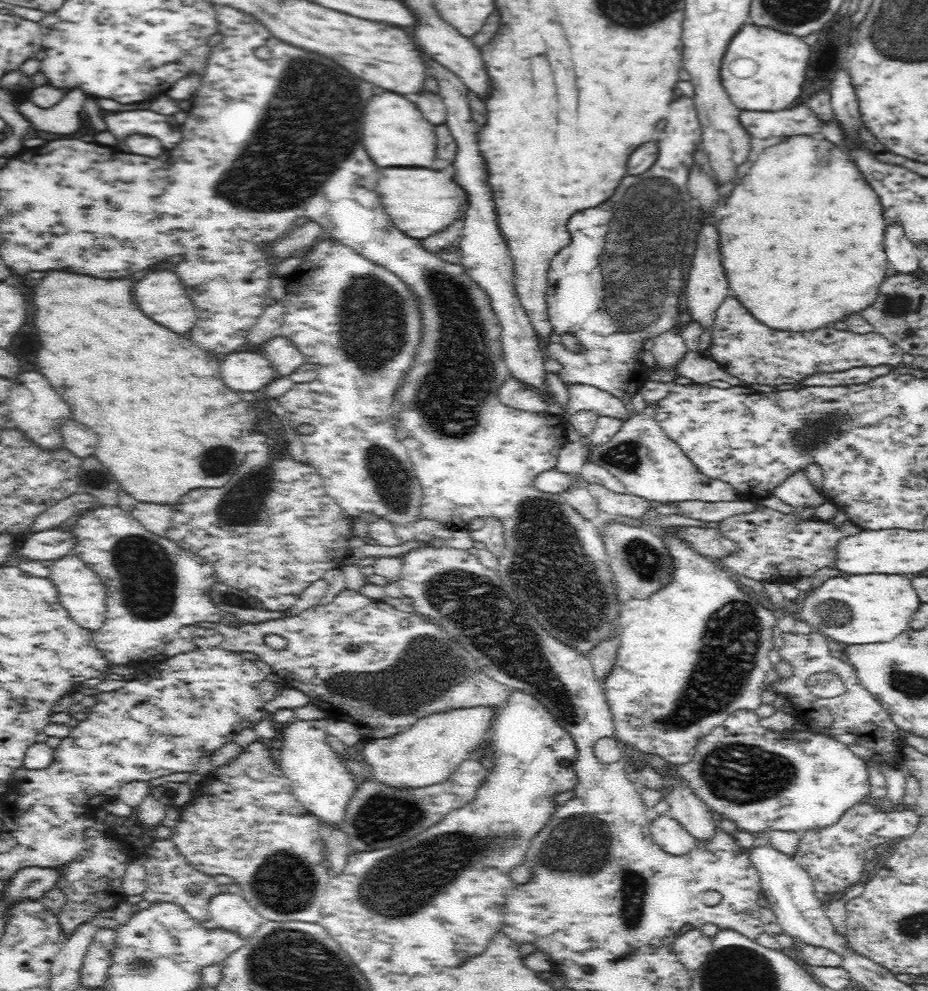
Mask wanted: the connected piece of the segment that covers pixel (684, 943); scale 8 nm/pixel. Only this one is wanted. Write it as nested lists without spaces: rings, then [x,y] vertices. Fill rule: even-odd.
[[[698,927],[686,930],[680,936],[676,935],[670,947],[678,960],[690,970],[698,970],[714,950],[711,946],[711,938],[704,935]]]

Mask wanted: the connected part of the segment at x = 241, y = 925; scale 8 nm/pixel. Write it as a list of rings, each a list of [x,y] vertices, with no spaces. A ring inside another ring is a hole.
[[[234,892],[214,895],[208,904],[209,920],[214,920],[218,928],[227,930],[244,941],[254,936],[264,922],[240,894]]]

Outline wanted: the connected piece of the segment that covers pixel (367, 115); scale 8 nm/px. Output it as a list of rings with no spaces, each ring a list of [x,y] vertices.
[[[382,92],[372,96],[364,106],[362,144],[377,167],[422,166],[430,169],[434,160],[434,142],[434,126],[428,124],[418,112],[418,107],[404,96]]]

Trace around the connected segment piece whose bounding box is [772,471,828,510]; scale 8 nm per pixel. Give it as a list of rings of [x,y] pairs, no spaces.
[[[804,471],[792,474],[772,492],[772,495],[776,496],[780,502],[794,506],[798,510],[800,508],[816,508],[828,501],[822,492],[816,491]]]

